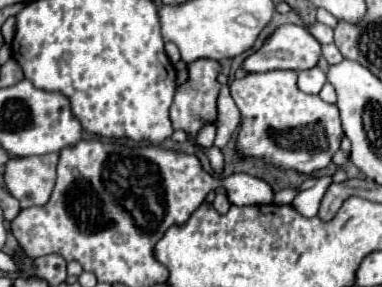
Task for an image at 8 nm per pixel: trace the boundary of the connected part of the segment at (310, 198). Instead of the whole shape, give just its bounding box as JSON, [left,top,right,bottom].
[293,176,333,216]

